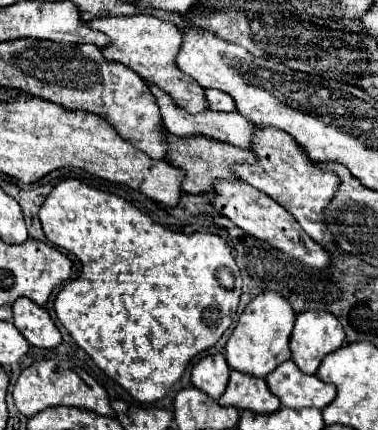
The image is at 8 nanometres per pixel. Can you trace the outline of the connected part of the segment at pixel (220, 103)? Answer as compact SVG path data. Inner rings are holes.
M207 90L207 100L209 100L209 108L211 110L219 110L219 112L233 112L235 110L235 100L231 100L231 96L227 96L227 92L219 92L219 90Z

